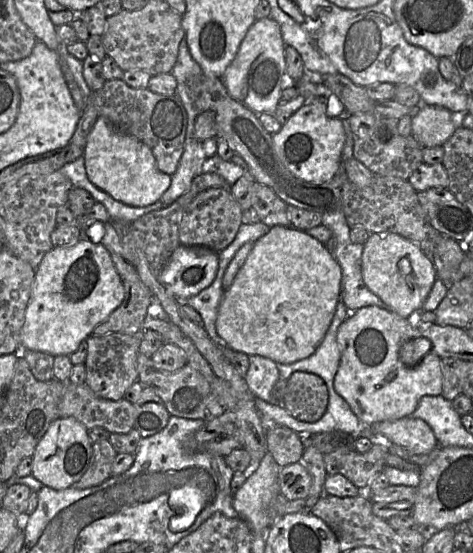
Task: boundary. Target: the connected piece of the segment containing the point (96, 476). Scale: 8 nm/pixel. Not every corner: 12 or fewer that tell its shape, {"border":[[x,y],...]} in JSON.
{"border":[[108,439],[92,443],[90,465],[71,487],[87,489],[112,476],[117,452]]}

